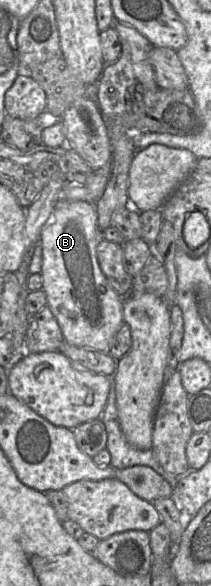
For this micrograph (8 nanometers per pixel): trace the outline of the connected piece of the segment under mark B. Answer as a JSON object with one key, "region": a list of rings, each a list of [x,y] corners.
{"region":[[[60,198],[40,236],[42,290],[65,342],[109,354],[111,342],[124,322],[124,299],[113,289],[100,268],[96,251],[100,239],[95,204]]]}

